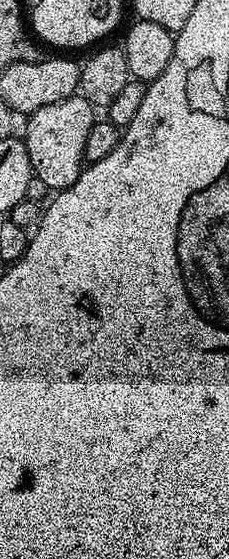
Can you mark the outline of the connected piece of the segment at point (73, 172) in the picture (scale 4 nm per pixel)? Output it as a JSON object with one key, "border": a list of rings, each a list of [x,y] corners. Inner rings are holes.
{"border":[[[75,95],[60,99],[60,103],[48,103],[40,111],[29,114],[24,132],[28,147],[28,159],[34,168],[34,176],[43,181],[52,191],[61,191],[72,187],[84,168],[84,143],[88,140],[88,131],[92,131],[96,120],[95,106],[85,97]]]}

